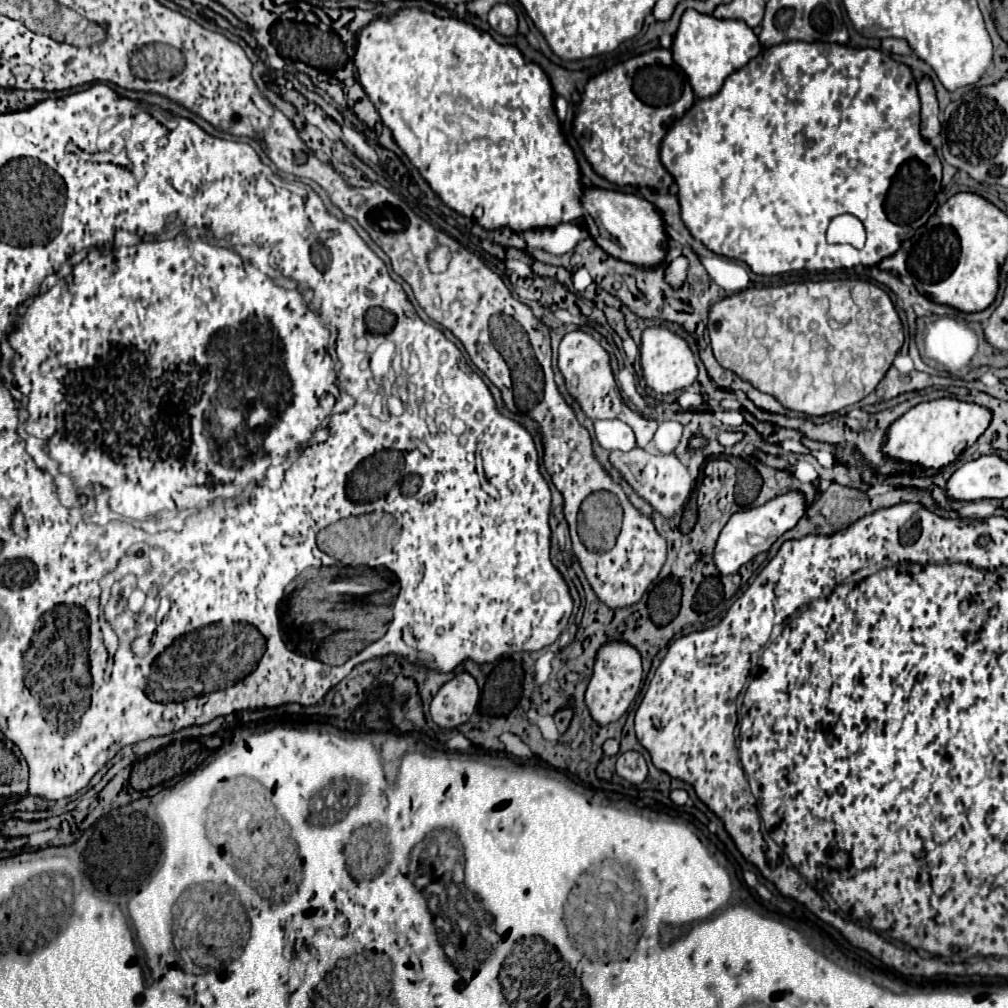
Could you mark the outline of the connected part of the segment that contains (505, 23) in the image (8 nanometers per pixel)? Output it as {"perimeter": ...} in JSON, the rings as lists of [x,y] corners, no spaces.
{"perimeter":[[[497,4],[489,12],[489,26],[501,36],[513,36],[517,32],[517,14],[507,4]]]}

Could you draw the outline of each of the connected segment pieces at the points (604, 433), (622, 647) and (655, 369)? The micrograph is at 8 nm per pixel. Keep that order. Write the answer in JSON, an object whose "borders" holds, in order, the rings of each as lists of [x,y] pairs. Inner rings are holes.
{"borders":[[[[593,420],[595,440],[605,450],[631,450],[635,448],[635,434],[629,424],[621,420]]],[[[611,642],[599,648],[593,676],[585,692],[585,704],[599,726],[619,720],[631,707],[639,688],[641,688],[641,656],[627,642]]],[[[647,328],[641,338],[641,370],[647,386],[657,394],[673,394],[677,390],[689,388],[697,380],[697,364],[695,356],[689,350],[687,342],[679,338],[677,334],[665,330],[665,328]]]]}

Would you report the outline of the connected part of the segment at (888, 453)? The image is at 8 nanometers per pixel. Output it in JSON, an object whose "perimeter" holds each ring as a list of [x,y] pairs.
{"perimeter":[[[953,398],[921,402],[911,410],[907,410],[887,428],[881,454],[887,460],[939,470],[951,464],[967,446],[971,446],[987,430],[989,422],[991,422],[991,412],[987,412],[987,408],[979,404],[967,404]]]}

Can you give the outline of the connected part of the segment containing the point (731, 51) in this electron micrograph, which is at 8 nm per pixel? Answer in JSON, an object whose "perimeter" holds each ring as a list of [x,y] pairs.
{"perimeter":[[[691,8],[685,10],[673,42],[675,62],[687,74],[689,84],[697,98],[715,96],[721,90],[725,78],[737,72],[739,68],[743,68],[759,52],[761,52],[761,42],[757,34],[741,20],[717,20],[715,16],[699,14]]]}

